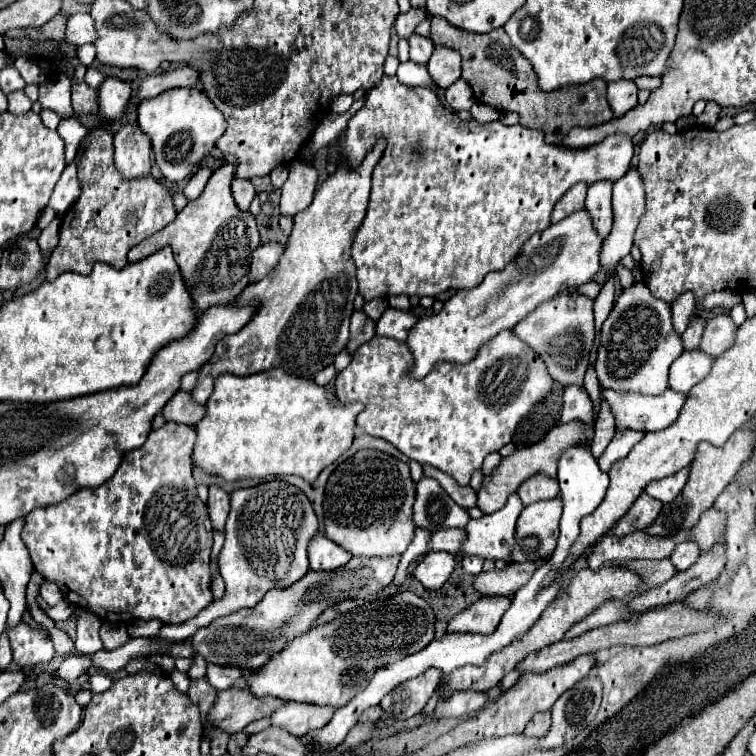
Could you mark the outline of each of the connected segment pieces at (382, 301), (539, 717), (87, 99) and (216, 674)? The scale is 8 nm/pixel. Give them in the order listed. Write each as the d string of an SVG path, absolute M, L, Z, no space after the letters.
M376 298L376 300L370 300L370 302L364 304L364 312L372 320L378 320L386 308L388 308L388 300L386 298Z
M538 712L532 722L528 722L524 736L526 738L544 738L550 730L550 712Z
M84 82L72 86L72 108L76 114L96 114L96 90L88 88Z
M208 662L208 682L216 690L228 690L228 688L236 686L236 682L240 678L242 678L240 668L226 668L226 666L216 666L216 664Z

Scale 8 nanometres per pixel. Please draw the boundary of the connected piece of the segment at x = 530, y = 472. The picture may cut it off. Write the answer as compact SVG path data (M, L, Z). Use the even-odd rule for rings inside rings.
M572 420L568 424L552 428L548 432L548 436L544 440L540 440L538 444L528 446L528 448L520 448L514 454L502 458L500 468L492 476L486 476L482 488L478 490L478 508L484 514L490 514L490 512L496 512L498 508L504 508L508 496L514 494L520 488L522 482L526 482L528 478L536 476L538 472L542 472L542 474L546 474L550 478L556 478L556 466L558 466L558 460L560 460L562 452L572 448L572 446L576 446L576 444L592 444L592 440L594 440L594 426L590 428L582 420Z

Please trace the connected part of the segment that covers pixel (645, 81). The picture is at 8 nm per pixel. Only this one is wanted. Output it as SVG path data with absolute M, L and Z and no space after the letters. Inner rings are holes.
M640 76L640 78L636 78L634 80L636 84L638 84L638 88L642 88L642 90L656 90L660 84L662 84L662 80L660 78L656 78L656 76Z

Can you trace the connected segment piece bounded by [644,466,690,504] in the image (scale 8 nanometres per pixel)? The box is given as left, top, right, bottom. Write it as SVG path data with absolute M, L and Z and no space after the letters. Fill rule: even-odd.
M690 466L682 468L680 472L676 472L672 476L666 476L666 478L660 478L660 480L650 482L644 490L652 498L656 498L656 500L660 500L660 502L666 504L666 502L672 502L678 496L678 492L684 488L688 476L690 476Z

